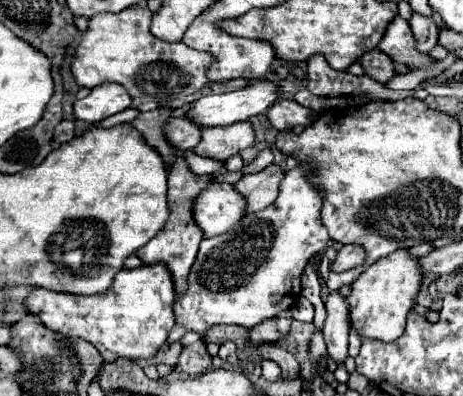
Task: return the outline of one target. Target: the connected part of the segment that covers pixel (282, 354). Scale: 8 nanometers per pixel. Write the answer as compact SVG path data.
M262 344L262 346L260 346L260 352L262 352L264 358L274 360L274 362L282 368L282 376L284 376L284 378L288 378L288 380L298 378L300 368L298 368L296 358L294 358L290 352L286 352L284 348L274 346L274 344Z

